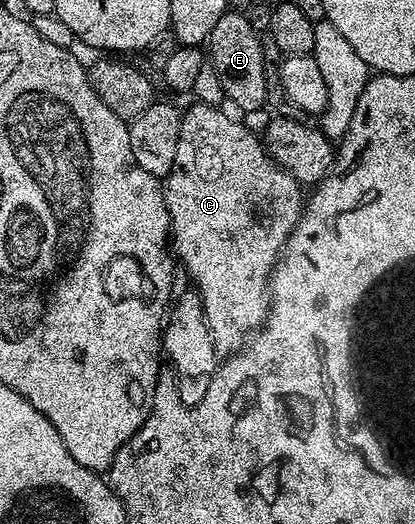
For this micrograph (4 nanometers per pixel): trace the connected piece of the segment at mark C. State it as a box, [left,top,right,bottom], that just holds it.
[163,103,303,354]

